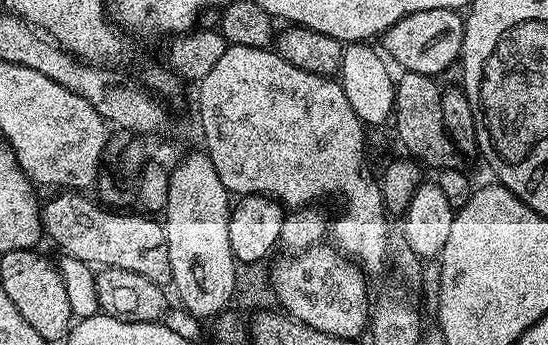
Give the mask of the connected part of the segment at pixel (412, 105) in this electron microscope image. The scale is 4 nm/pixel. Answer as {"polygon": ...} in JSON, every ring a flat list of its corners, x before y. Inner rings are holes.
{"polygon":[[402,71,395,87,395,104,393,123,395,132,408,155,418,165,426,169,440,170,442,168,456,168,459,164,459,153,449,137,445,135,443,114,441,113,442,89,437,88,438,81,432,76],[426,164,426,165,425,165]]}

